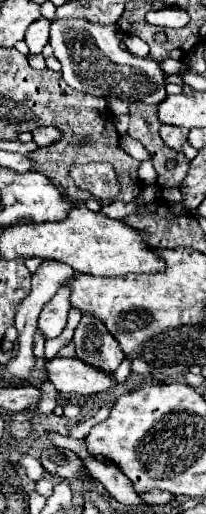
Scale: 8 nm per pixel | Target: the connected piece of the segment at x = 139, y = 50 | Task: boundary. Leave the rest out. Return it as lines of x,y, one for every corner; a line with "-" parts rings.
126,35
123,41
130,53
136,56
146,56
146,54
148,54
148,46
137,36

